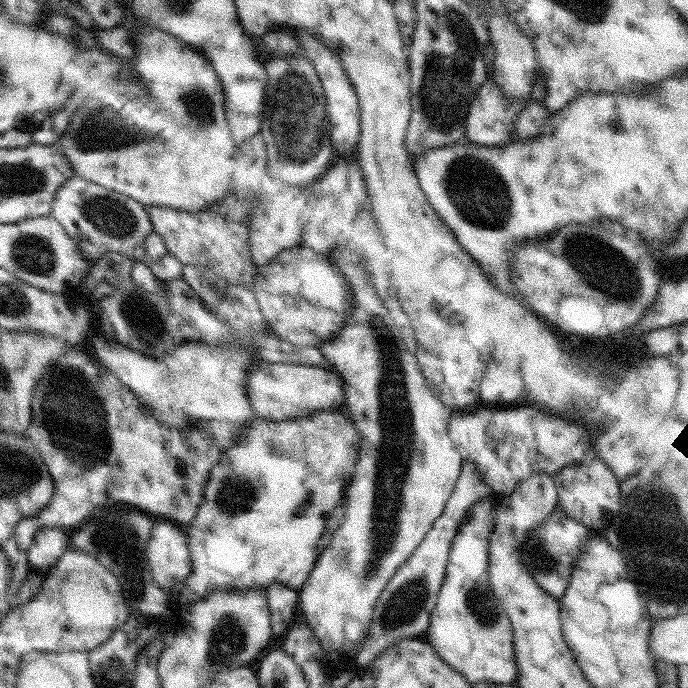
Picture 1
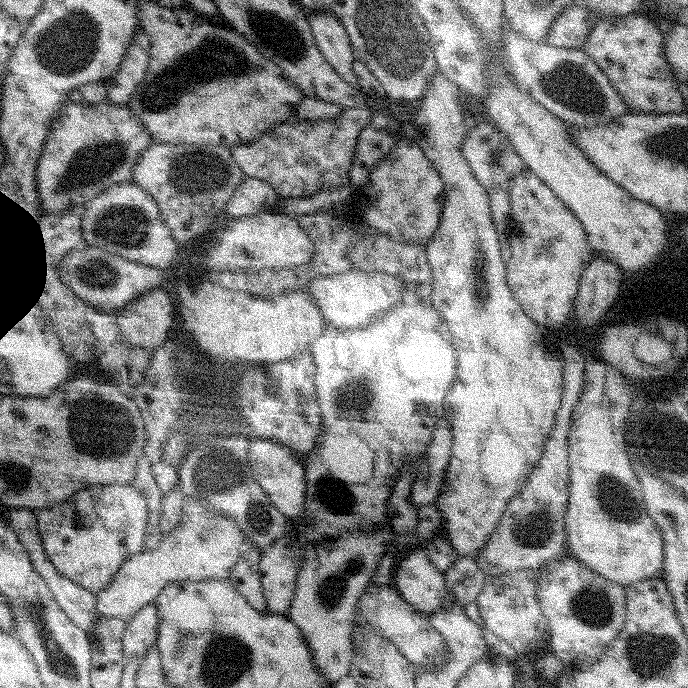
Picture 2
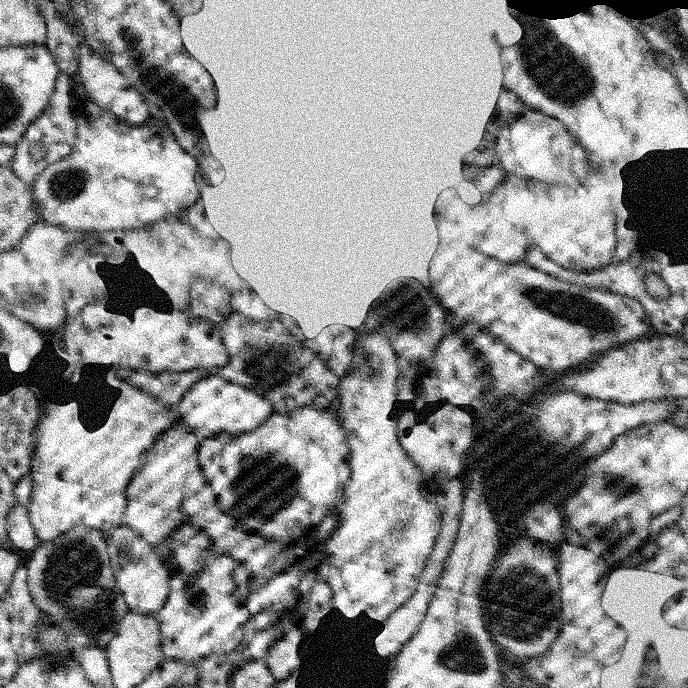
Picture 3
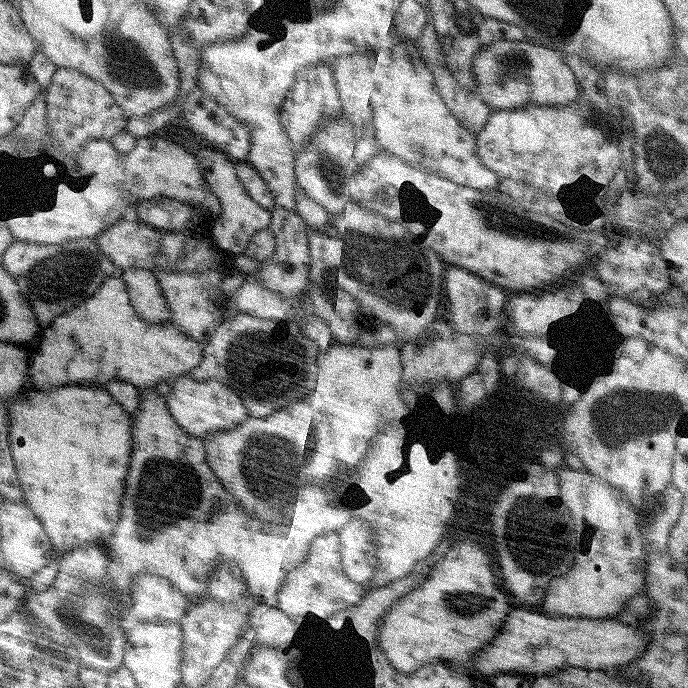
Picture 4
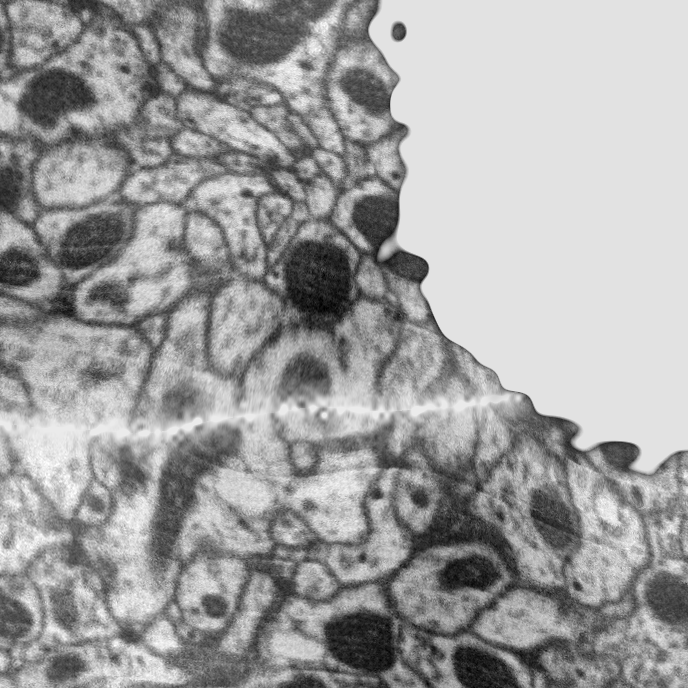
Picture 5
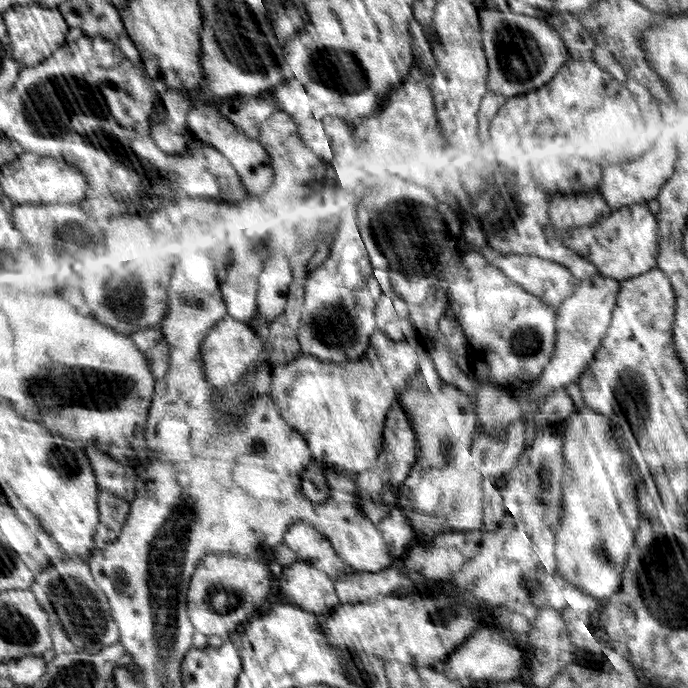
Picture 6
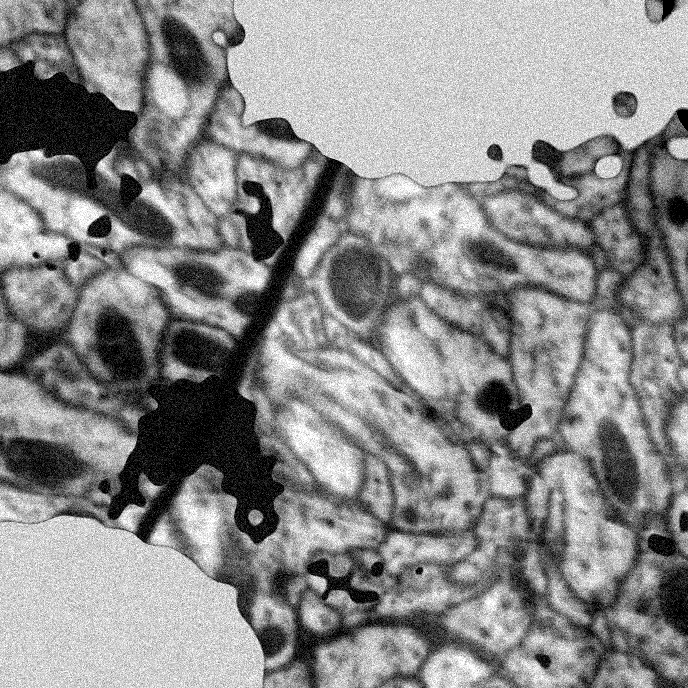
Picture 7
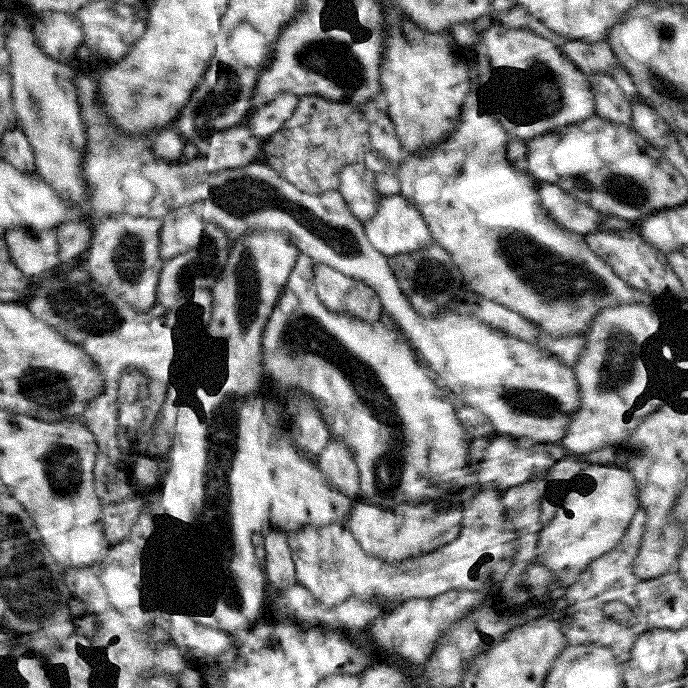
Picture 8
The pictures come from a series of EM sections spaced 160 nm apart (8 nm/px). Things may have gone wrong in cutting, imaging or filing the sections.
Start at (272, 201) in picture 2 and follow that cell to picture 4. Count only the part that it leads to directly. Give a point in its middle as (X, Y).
(148, 300)

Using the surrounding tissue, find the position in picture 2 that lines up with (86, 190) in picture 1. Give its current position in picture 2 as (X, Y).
(187, 148)

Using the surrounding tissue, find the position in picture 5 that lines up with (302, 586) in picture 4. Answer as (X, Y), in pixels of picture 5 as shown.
(348, 551)

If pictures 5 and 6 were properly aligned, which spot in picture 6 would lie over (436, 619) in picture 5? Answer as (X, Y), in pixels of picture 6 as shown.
(439, 654)

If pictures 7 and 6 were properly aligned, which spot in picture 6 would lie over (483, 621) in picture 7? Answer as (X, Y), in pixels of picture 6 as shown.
(488, 624)

